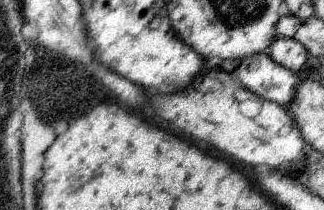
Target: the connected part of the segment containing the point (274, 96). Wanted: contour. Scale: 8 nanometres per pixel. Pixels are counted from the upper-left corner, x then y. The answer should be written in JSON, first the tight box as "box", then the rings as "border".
{"box":[233,52,301,107],"border":[[[264,52],[242,58],[233,76],[242,87],[283,107],[292,104],[290,100],[296,98],[296,88],[301,80],[295,72],[276,64]]]}

